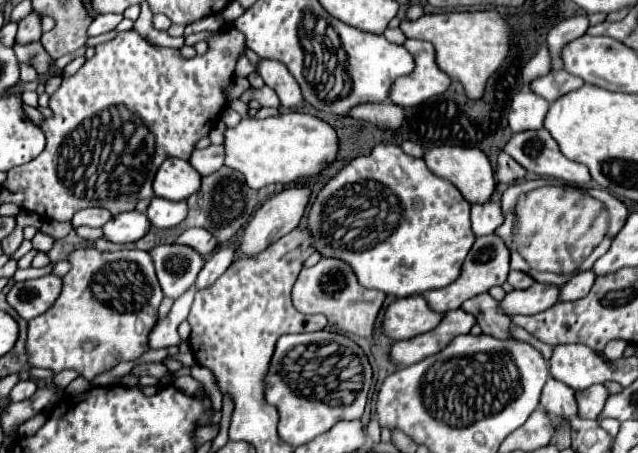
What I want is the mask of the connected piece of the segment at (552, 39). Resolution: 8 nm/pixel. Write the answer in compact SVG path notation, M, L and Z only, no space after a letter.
M572 16L562 22L558 22L550 32L548 32L548 46L550 46L550 56L552 56L552 68L560 70L560 50L564 44L568 44L574 38L580 38L588 30L588 18L586 16Z

